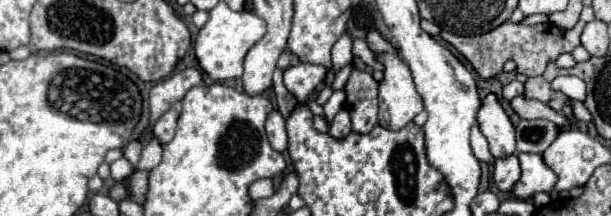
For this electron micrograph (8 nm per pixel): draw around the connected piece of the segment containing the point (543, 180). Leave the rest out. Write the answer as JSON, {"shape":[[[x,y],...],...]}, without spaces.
{"shape":[[[517,154],[521,162],[521,178],[513,188],[513,194],[521,200],[529,200],[537,192],[551,192],[557,176],[543,164],[541,154]]]}

